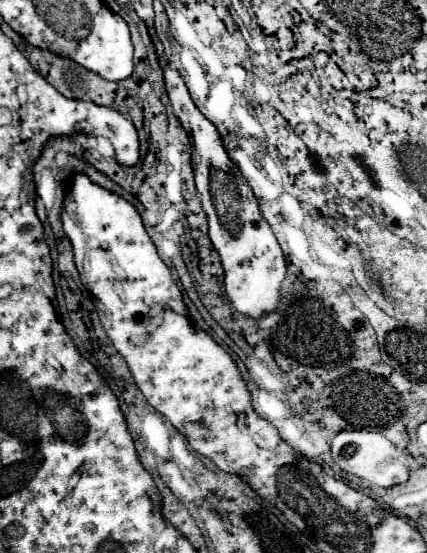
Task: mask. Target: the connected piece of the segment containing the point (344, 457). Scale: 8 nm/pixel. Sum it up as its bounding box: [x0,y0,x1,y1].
[331,431,409,487]

